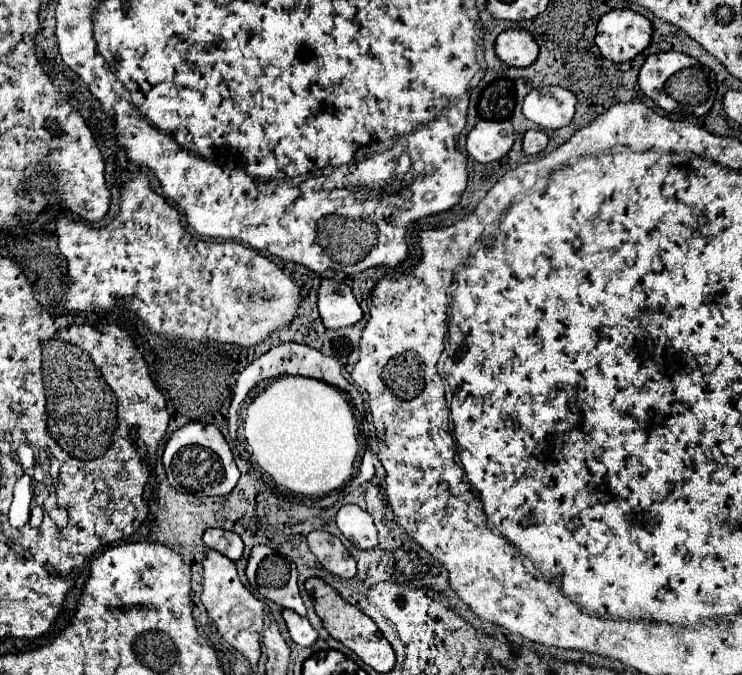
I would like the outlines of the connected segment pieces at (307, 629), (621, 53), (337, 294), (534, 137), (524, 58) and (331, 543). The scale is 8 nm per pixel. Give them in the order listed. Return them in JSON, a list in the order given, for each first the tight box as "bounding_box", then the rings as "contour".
[{"bounding_box":[282,610,318,646],"contour":[[[282,610],[282,616],[286,620],[288,634],[296,644],[312,646],[316,642],[318,632],[312,628],[312,624],[304,616],[298,616],[294,610]]]},{"bounding_box":[596,8,650,62],"contour":[[[630,8],[610,10],[598,22],[596,44],[602,56],[612,62],[632,60],[650,44],[650,38],[650,20]]]},{"bounding_box":[318,278,362,328],"contour":[[[324,278],[318,288],[318,310],[326,328],[352,326],[362,318],[362,310],[350,286]]]},{"bounding_box":[524,130,548,154],"contour":[[[528,130],[524,134],[524,152],[526,154],[540,154],[548,146],[548,136],[544,130]]]},{"bounding_box":[496,28,538,66],"contour":[[[510,28],[496,40],[496,54],[510,66],[530,66],[538,58],[538,44],[530,32]]]},{"bounding_box":[308,530,356,578],"contour":[[[322,530],[310,532],[308,546],[326,570],[330,570],[340,578],[354,578],[356,562],[338,536],[332,536],[330,532],[322,532]]]}]

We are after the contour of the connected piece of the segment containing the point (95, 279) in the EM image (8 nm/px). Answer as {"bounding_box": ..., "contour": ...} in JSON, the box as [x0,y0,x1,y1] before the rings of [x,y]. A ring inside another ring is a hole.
{"bounding_box":[56,174,300,348],"contour":[[[136,174],[122,188],[120,204],[118,216],[106,228],[92,228],[78,220],[72,222],[64,214],[56,222],[58,248],[66,256],[70,272],[68,310],[94,310],[97,314],[106,314],[118,301],[124,302],[126,308],[136,312],[156,334],[198,342],[216,340],[218,336],[220,342],[238,342],[246,348],[262,342],[272,330],[278,330],[295,318],[300,288],[288,274],[284,274],[270,258],[264,258],[238,242],[206,242],[192,238],[182,228],[178,212],[148,186],[144,174]]]}

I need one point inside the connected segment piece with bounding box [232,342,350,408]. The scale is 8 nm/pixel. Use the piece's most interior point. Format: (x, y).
(287, 358)

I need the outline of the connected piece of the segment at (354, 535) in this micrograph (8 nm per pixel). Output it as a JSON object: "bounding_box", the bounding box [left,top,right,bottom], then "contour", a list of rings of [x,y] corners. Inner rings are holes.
{"bounding_box":[336,504,378,548],"contour":[[[346,504],[336,514],[336,524],[340,532],[356,546],[356,548],[374,548],[378,544],[378,534],[372,516],[354,504]]]}

